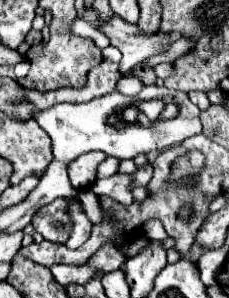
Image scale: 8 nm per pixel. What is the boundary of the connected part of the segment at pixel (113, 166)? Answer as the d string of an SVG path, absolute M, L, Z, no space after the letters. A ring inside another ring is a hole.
M106 158L106 160L98 166L98 178L106 178L106 176L116 174L118 164L120 164L120 160L116 160L116 158Z

